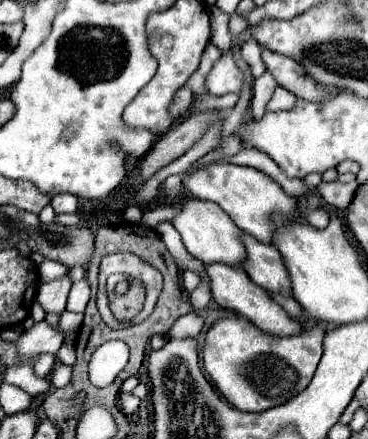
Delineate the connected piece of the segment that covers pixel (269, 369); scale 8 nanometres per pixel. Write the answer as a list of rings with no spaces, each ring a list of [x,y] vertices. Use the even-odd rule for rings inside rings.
[[[245,318],[217,320],[205,334],[205,370],[231,406],[245,412],[265,412],[285,404],[309,386],[321,360],[323,334],[323,326],[309,326],[299,336],[275,338],[259,332]]]

